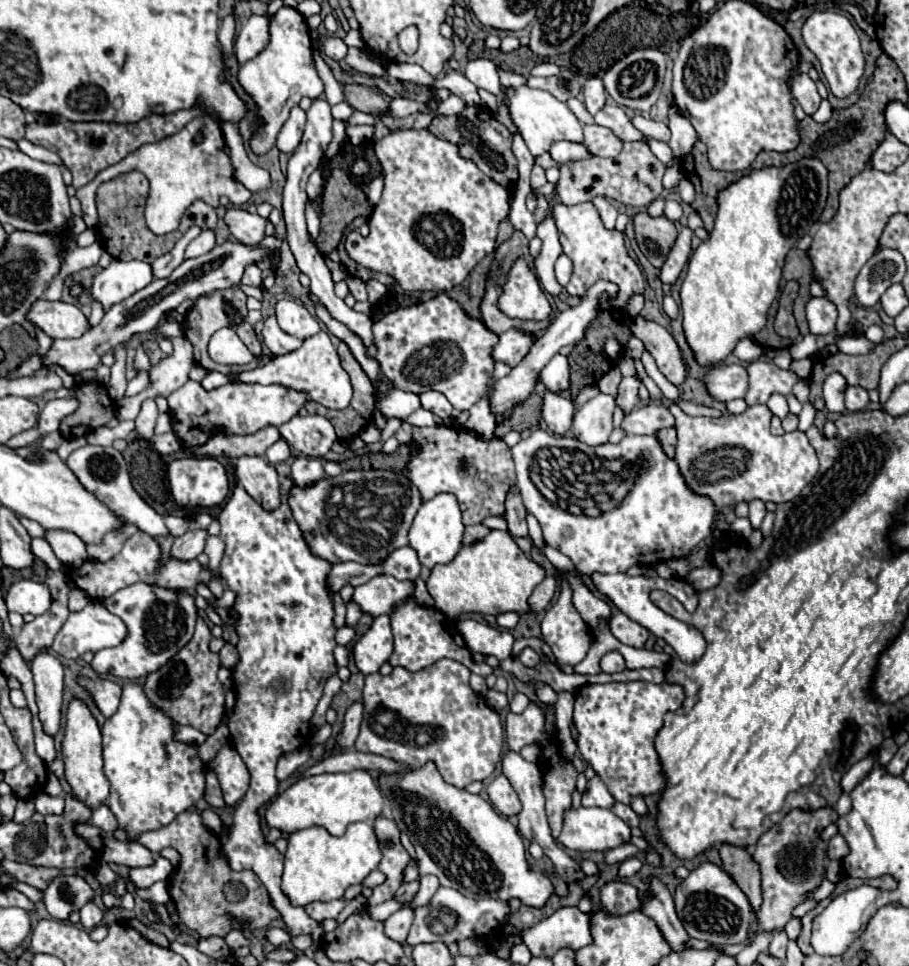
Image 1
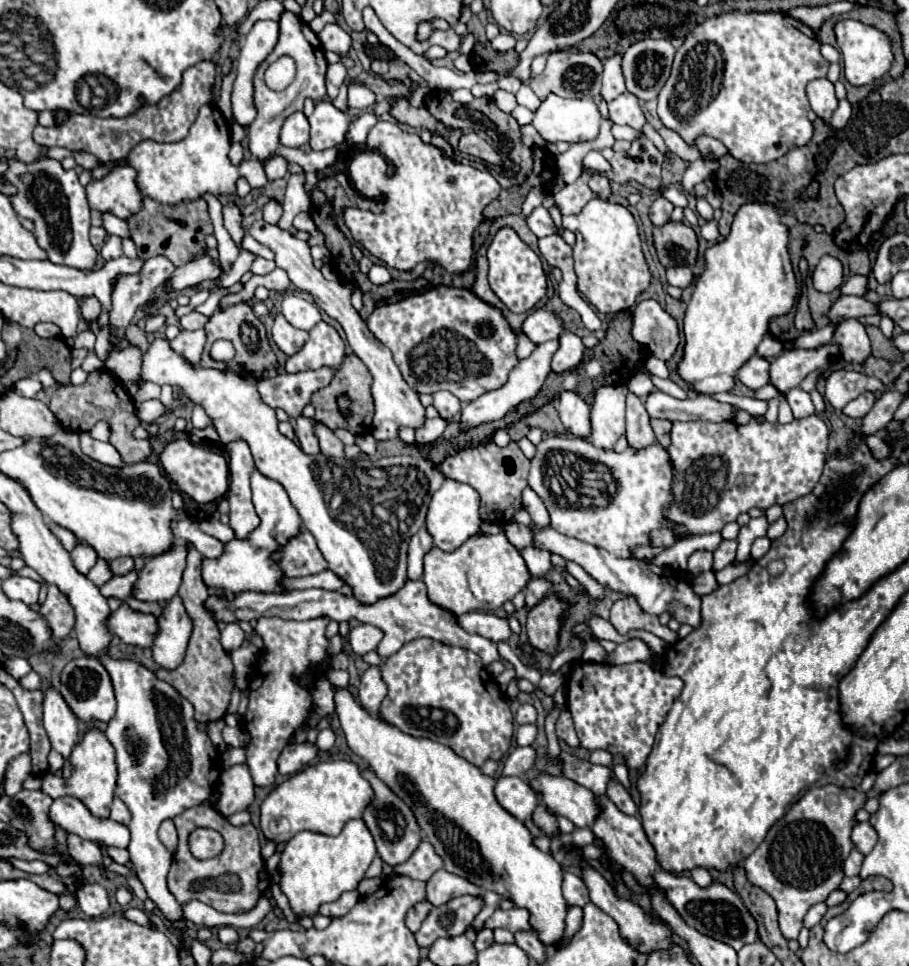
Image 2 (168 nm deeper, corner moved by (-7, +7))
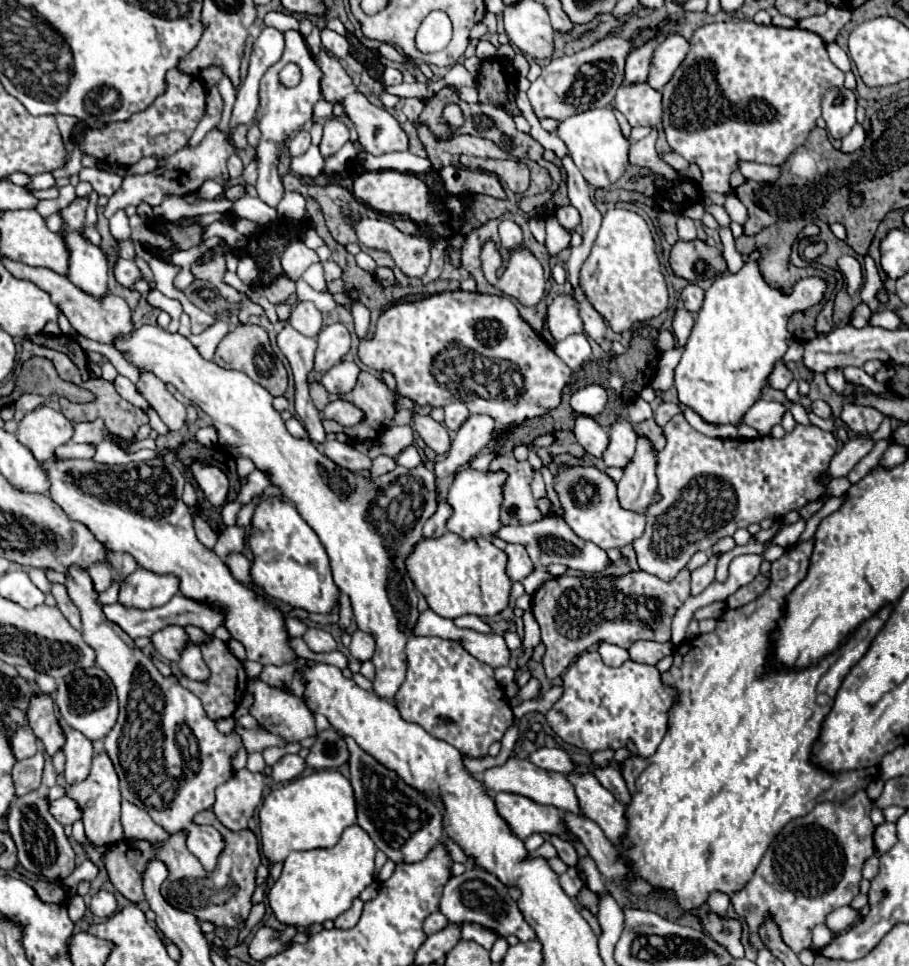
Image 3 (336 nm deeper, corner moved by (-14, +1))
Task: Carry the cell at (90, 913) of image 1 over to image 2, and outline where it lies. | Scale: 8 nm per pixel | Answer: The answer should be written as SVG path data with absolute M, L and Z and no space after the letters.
M82 884L76 892L76 898L82 912L90 918L102 916L108 910L108 894L100 884Z

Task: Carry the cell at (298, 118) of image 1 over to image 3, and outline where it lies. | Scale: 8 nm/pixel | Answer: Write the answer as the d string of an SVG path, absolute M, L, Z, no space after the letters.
M299 130L299 132L289 140L289 144L287 144L291 156L299 156L299 154L307 152L309 146L311 146L311 136L309 136L307 130Z

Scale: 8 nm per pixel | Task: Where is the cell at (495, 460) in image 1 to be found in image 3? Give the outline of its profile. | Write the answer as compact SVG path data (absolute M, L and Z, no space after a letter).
M511 454L497 456L489 468L489 472L507 472L507 480L503 484L503 504L501 504L501 524L531 524L541 520L541 512L535 506L531 496L531 480L533 466L525 460L519 462Z

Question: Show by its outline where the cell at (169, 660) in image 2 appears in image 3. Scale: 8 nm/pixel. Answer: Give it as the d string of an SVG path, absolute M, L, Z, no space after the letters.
M187 642L187 646L181 650L181 658L177 664L179 664L181 674L191 680L207 680L207 676L209 676L209 670L207 670L205 662L201 660L199 644L195 644L195 642Z

